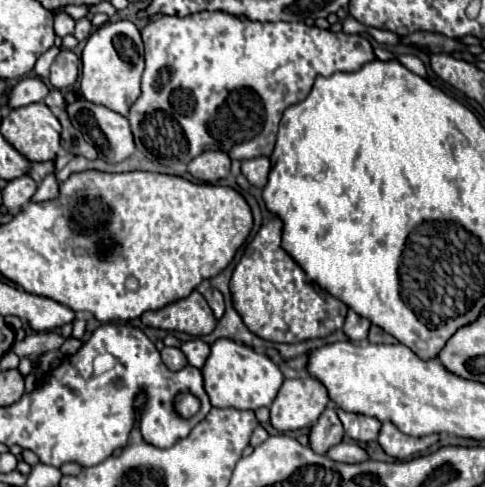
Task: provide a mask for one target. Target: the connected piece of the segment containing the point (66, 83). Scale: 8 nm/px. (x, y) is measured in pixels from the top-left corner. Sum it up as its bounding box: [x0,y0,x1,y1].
[50,49,80,89]

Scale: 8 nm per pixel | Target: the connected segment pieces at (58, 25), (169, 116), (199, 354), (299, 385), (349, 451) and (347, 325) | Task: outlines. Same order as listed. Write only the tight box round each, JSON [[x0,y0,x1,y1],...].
[[54,13,74,37],[128,11,376,165],[182,339,210,367],[270,375,328,431],[326,441,368,463],[342,311,370,341]]

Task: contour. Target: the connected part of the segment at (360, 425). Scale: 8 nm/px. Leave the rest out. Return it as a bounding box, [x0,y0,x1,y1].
[338,409,380,443]

